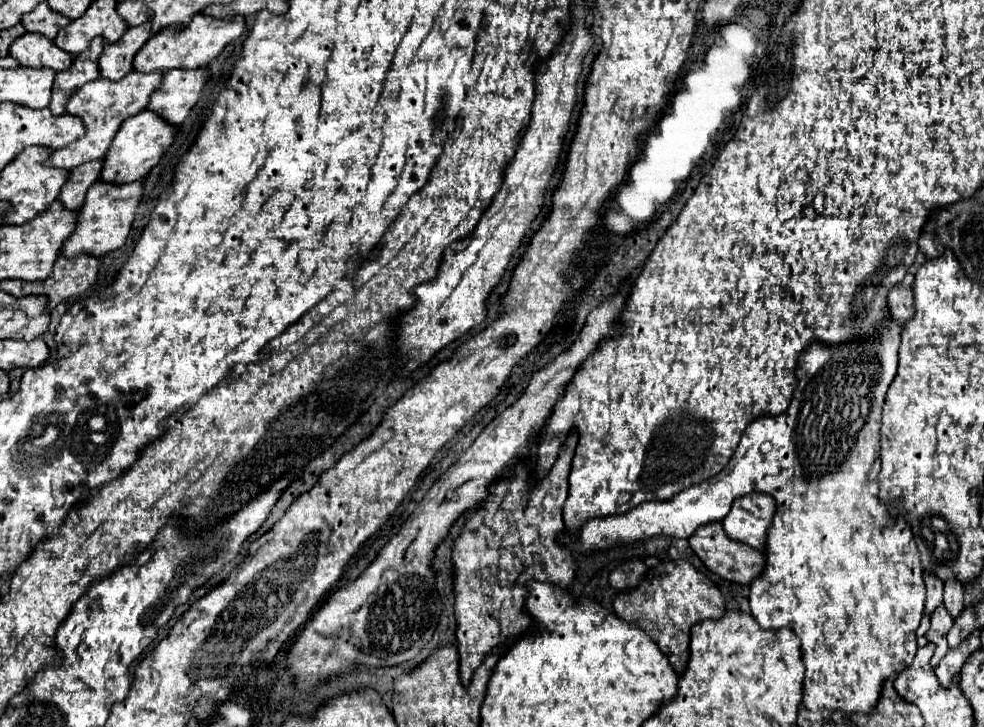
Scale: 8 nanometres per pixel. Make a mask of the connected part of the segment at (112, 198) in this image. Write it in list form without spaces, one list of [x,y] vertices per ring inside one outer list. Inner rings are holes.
[[[98,181],[98,183],[94,183],[86,193],[86,201],[78,215],[76,231],[66,239],[66,243],[62,247],[62,255],[64,257],[76,257],[80,253],[104,255],[108,251],[120,249],[126,243],[126,237],[132,229],[132,221],[136,217],[138,205],[142,201],[142,193],[144,193],[142,181],[134,181],[134,183]]]

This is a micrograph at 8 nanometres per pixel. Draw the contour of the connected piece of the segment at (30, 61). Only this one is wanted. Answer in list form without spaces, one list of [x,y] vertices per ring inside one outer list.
[[[24,33],[18,37],[10,47],[10,55],[24,67],[50,67],[54,71],[68,69],[74,63],[74,55],[58,49],[54,41],[40,33]]]

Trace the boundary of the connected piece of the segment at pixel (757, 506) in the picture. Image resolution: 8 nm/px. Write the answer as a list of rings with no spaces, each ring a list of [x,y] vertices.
[[[748,493],[732,503],[730,513],[724,517],[722,525],[728,537],[750,545],[752,549],[764,551],[766,537],[776,513],[776,501],[768,493]]]

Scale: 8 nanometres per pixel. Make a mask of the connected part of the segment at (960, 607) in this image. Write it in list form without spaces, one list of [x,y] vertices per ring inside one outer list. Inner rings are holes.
[[[958,581],[944,583],[944,607],[956,619],[964,611],[964,589],[958,585]]]

